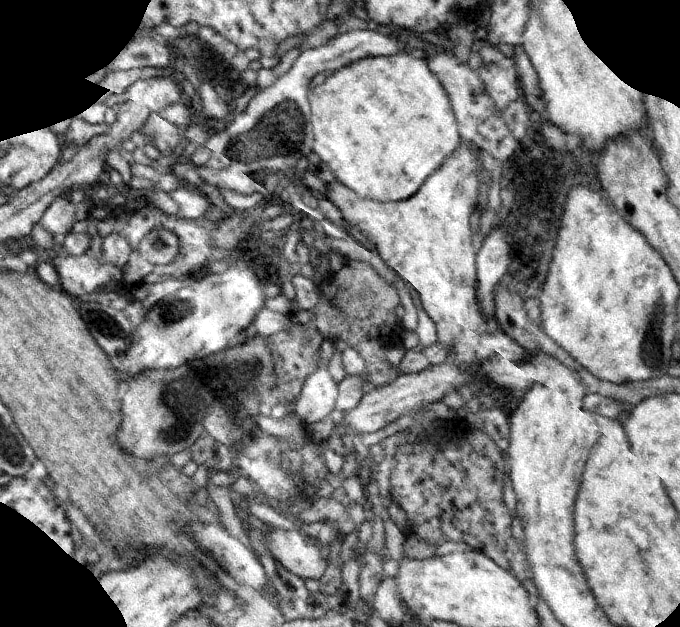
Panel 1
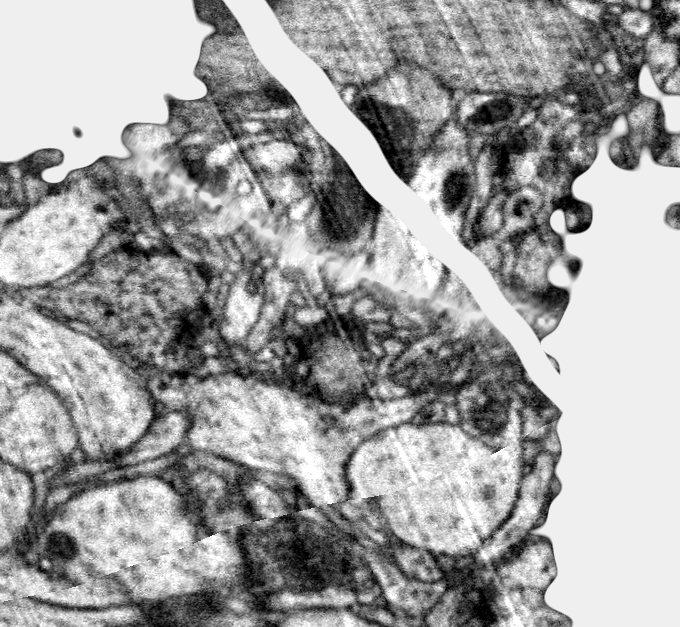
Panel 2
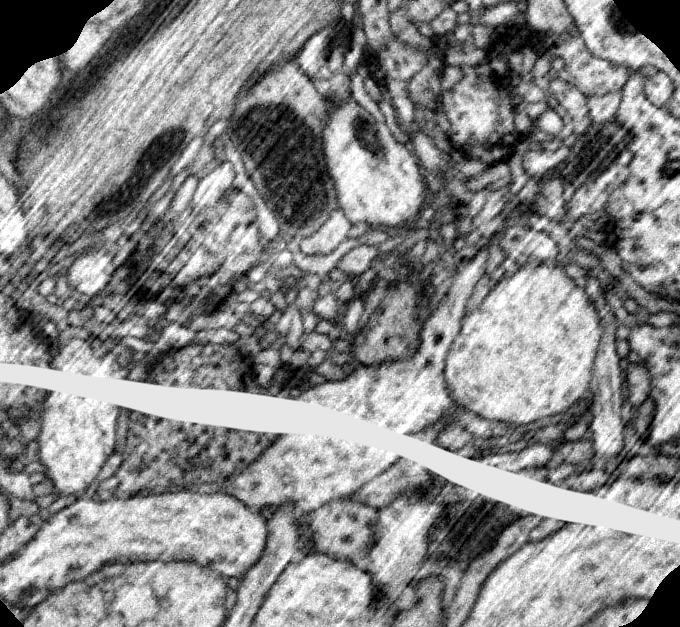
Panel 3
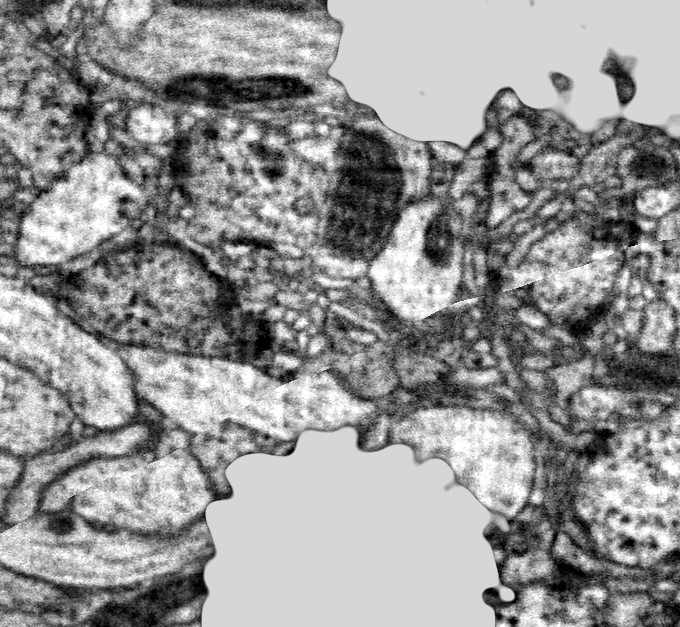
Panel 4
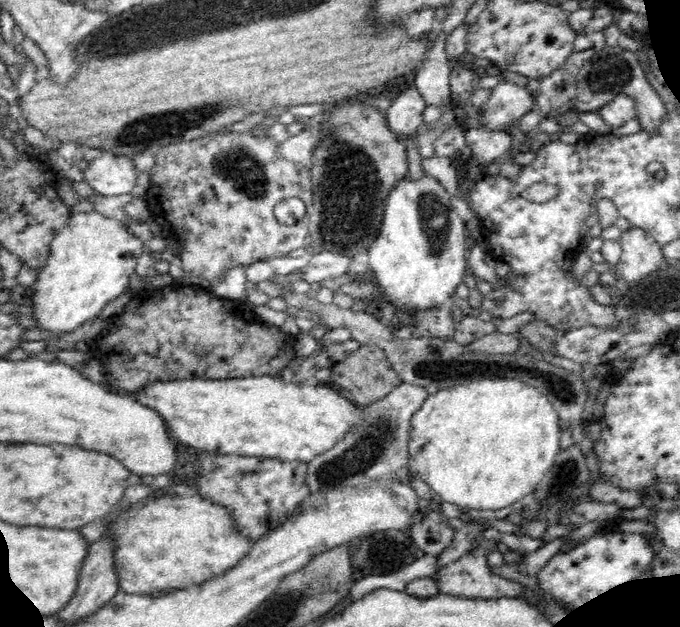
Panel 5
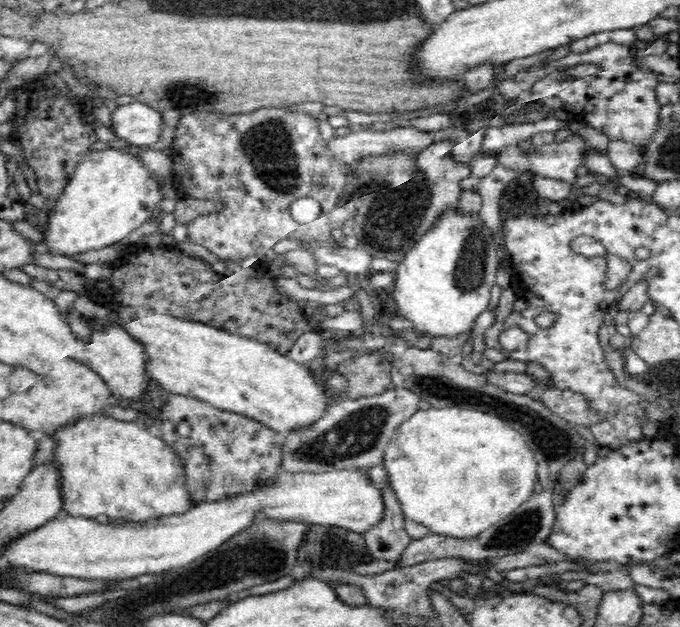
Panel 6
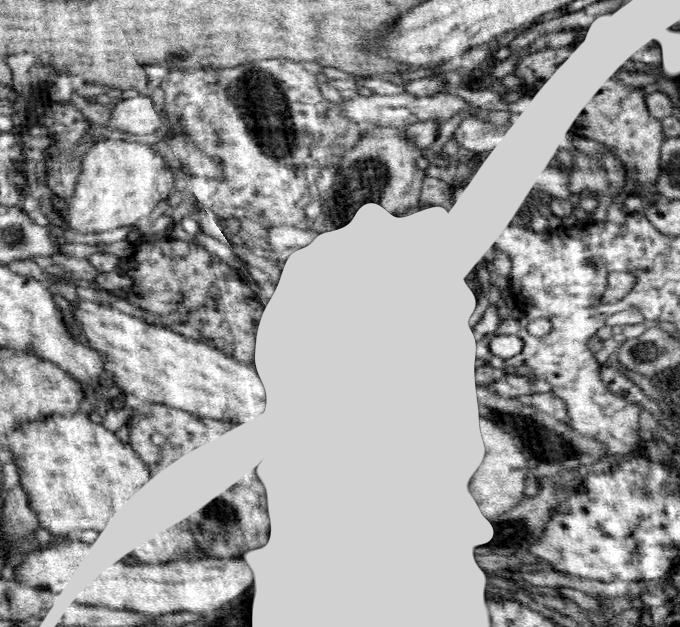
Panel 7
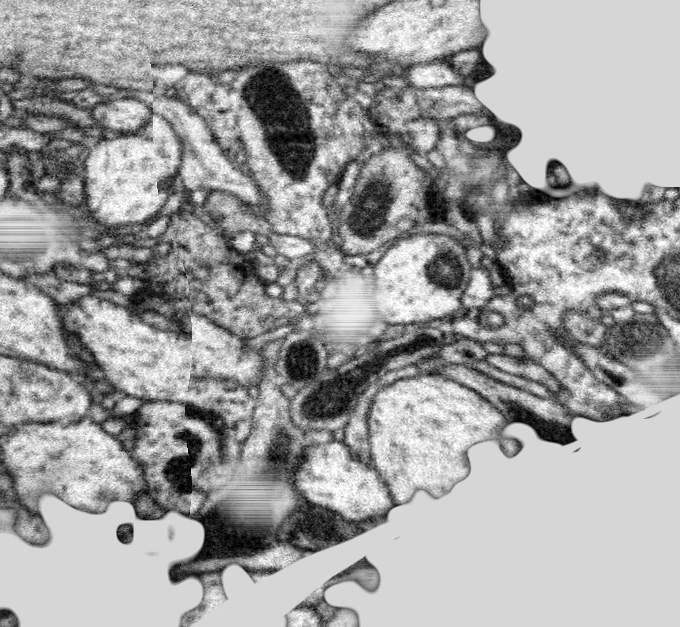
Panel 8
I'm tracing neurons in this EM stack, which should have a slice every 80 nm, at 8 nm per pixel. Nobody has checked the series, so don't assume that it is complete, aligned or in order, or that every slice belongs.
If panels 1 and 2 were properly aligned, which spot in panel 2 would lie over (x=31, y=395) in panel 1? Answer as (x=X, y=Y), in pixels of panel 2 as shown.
(x=499, y=6)

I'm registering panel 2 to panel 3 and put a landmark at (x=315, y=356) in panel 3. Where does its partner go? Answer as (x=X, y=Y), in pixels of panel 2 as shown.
(x=266, y=352)

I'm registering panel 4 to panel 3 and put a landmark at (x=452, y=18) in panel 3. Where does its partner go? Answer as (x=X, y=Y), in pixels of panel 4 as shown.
(x=587, y=189)

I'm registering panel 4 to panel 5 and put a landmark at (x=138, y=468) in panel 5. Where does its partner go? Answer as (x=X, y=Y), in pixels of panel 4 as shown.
(x=85, y=411)

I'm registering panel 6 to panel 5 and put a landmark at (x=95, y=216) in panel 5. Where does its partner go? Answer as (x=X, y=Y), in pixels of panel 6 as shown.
(x=117, y=158)

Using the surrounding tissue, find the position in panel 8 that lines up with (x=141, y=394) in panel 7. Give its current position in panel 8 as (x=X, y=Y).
(x=145, y=396)

